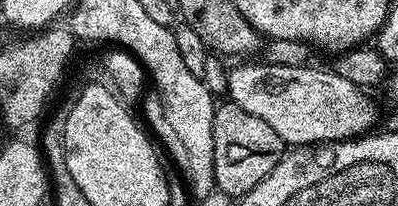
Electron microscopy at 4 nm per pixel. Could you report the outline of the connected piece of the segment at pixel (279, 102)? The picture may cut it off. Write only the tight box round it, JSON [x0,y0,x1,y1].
[228,62,377,146]

